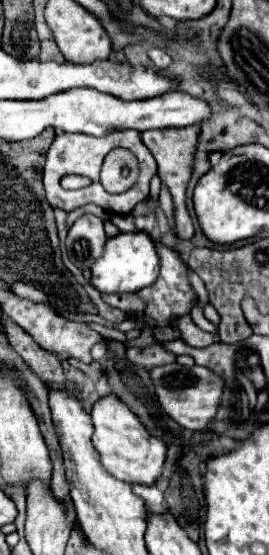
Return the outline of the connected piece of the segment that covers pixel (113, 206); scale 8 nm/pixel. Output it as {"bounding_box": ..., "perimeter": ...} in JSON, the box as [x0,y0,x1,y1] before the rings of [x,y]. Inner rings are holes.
{"bounding_box":[44,130,158,214],"perimeter":[[[120,130],[120,132],[112,132],[112,134],[108,134],[108,136],[100,136],[100,138],[88,136],[88,134],[60,132],[60,134],[56,134],[56,138],[54,138],[54,142],[52,142],[50,150],[48,150],[48,156],[46,156],[46,166],[44,166],[44,190],[46,190],[46,200],[48,200],[54,208],[60,208],[60,210],[66,210],[66,212],[76,210],[76,208],[80,208],[80,206],[84,206],[84,204],[88,204],[88,202],[94,202],[94,204],[98,204],[100,208],[104,208],[106,212],[130,214],[132,208],[134,208],[140,200],[144,200],[144,198],[148,196],[150,180],[152,180],[152,176],[156,176],[156,170],[158,170],[158,168],[156,168],[156,160],[152,158],[150,150],[144,146],[144,142],[142,142],[138,130],[124,130],[124,132]],[[118,146],[128,148],[128,150],[132,150],[132,152],[136,154],[142,172],[140,172],[138,182],[136,182],[130,190],[126,190],[126,192],[122,192],[122,194],[108,194],[108,192],[102,188],[102,184],[100,184],[100,168],[102,168],[104,156],[106,156],[112,148],[118,148]],[[64,174],[80,174],[80,176],[86,176],[86,178],[90,178],[90,186],[80,188],[80,190],[64,190],[64,188],[60,186],[60,178],[62,178]]]}

